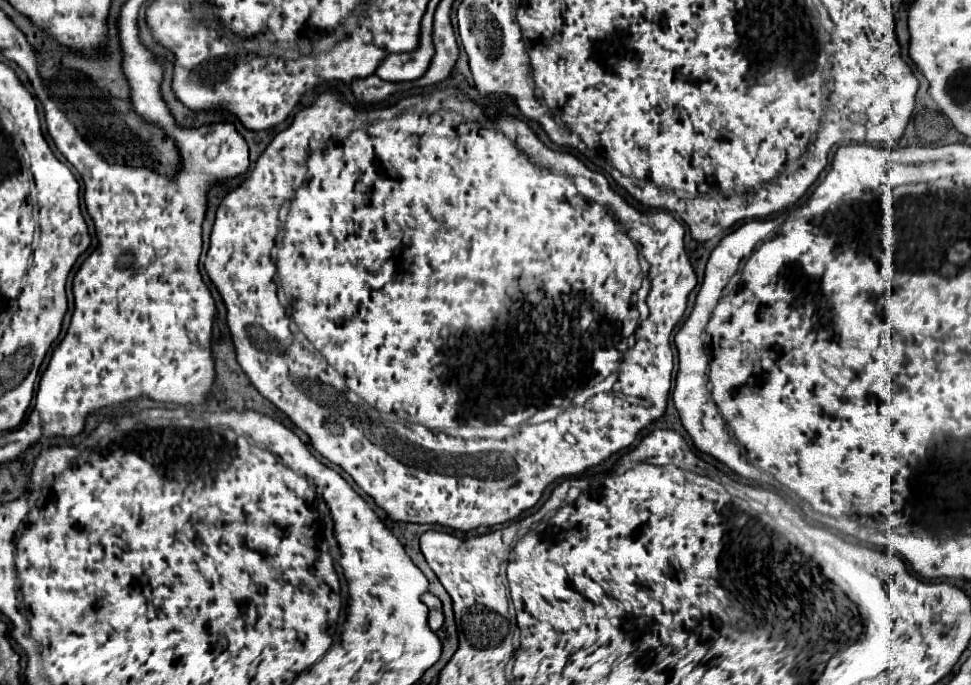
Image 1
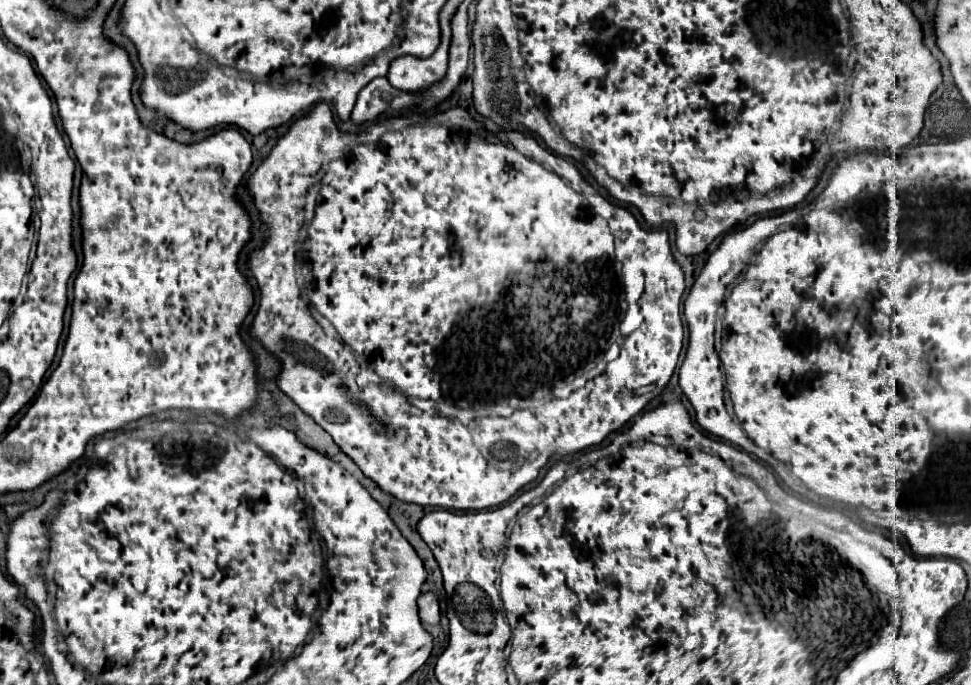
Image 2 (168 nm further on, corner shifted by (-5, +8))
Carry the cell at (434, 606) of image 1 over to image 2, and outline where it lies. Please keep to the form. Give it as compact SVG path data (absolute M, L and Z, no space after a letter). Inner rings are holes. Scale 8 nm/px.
M427 592L419 596L419 618L423 624L439 624L439 604L435 594Z

